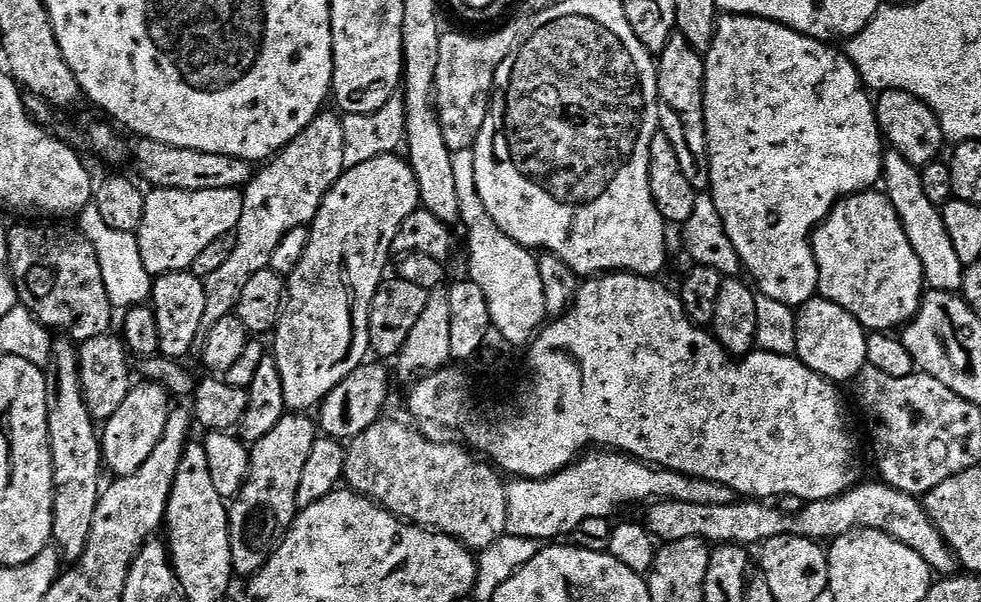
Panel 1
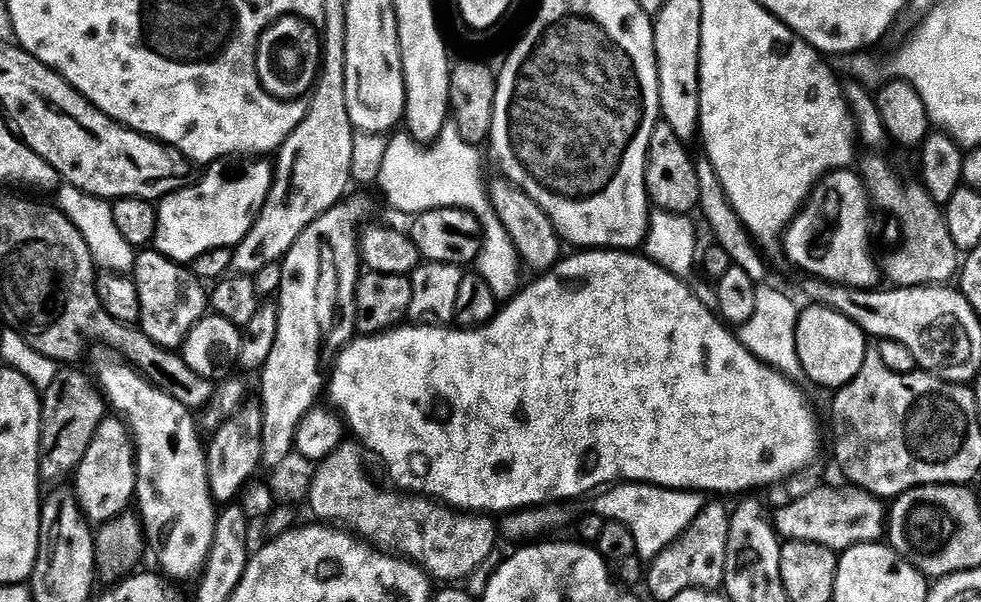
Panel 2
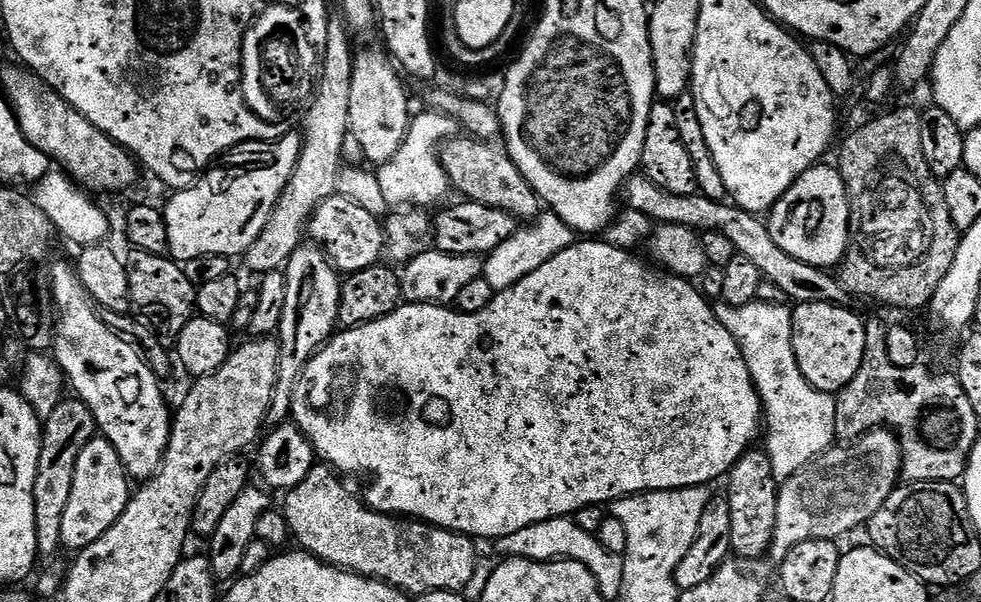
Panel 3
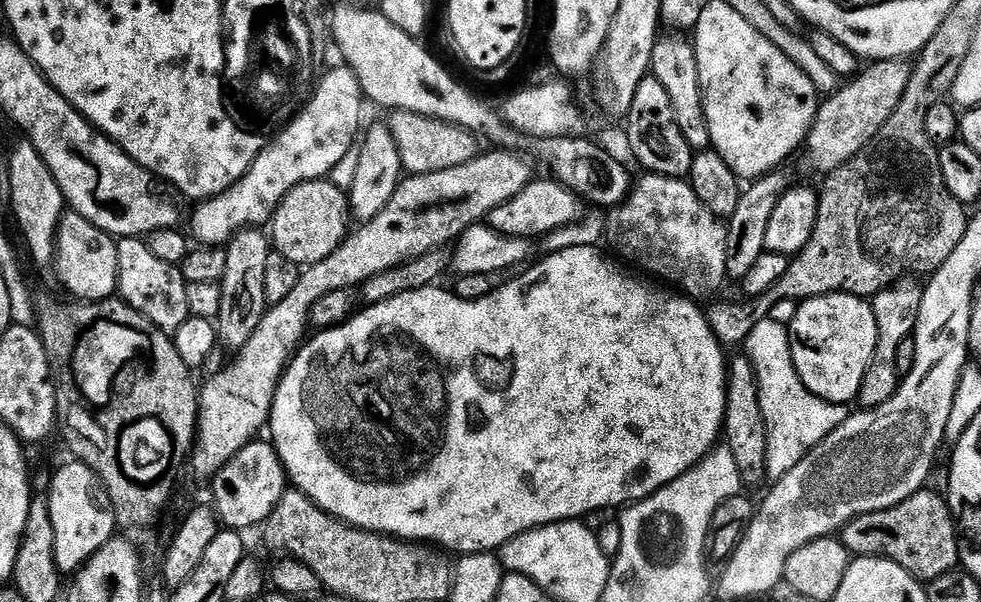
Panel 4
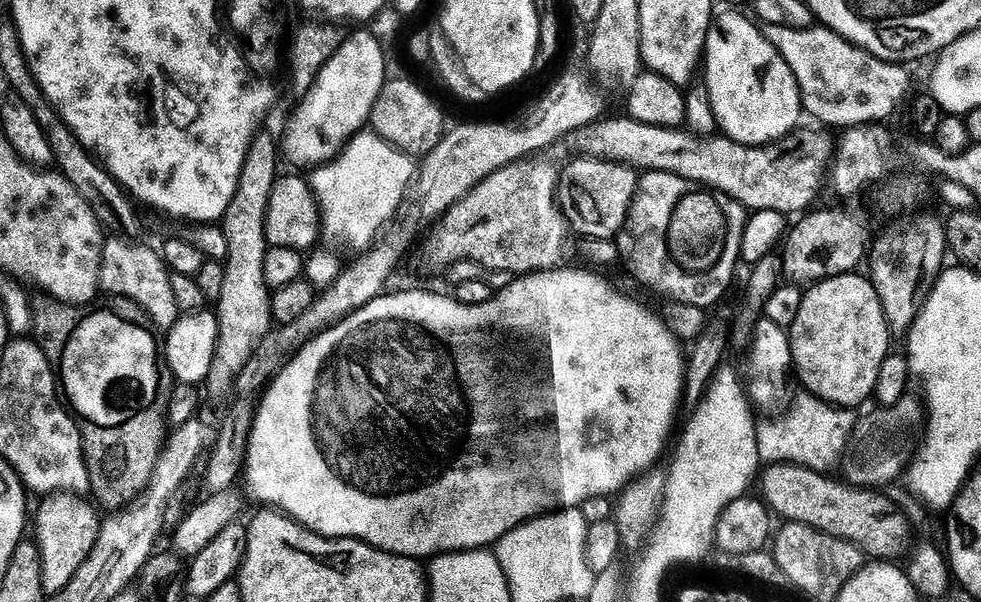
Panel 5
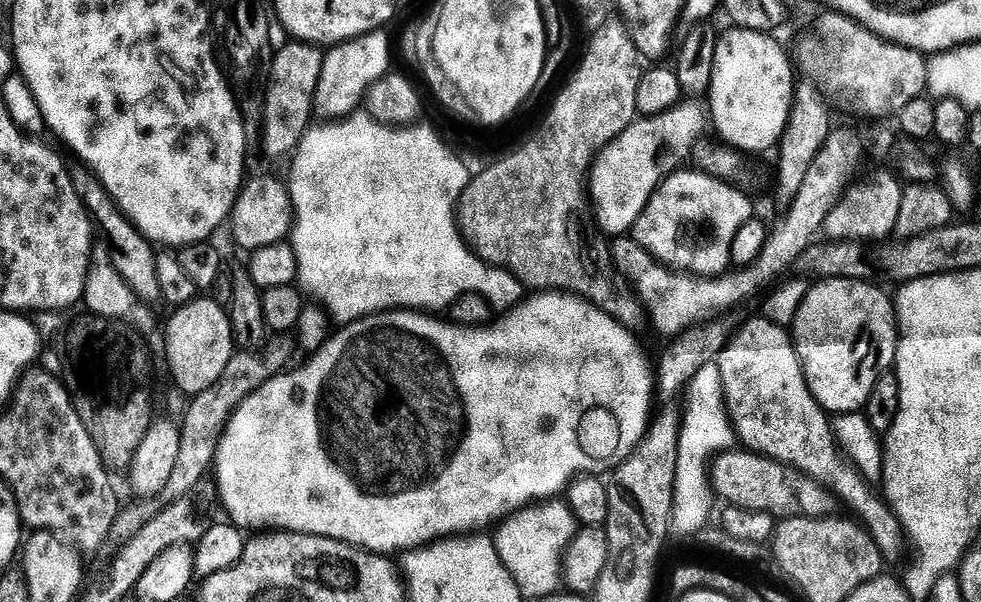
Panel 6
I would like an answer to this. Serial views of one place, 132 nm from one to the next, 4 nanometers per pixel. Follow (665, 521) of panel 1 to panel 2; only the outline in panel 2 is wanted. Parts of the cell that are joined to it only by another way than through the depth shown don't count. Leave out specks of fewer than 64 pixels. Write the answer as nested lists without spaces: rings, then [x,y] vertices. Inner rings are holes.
[[[848,486],[845,492],[836,488],[813,487],[810,494],[797,500],[789,499],[774,512],[776,533],[785,541],[809,540],[826,546],[838,554],[859,544],[874,544],[886,536],[886,504],[871,492]]]

